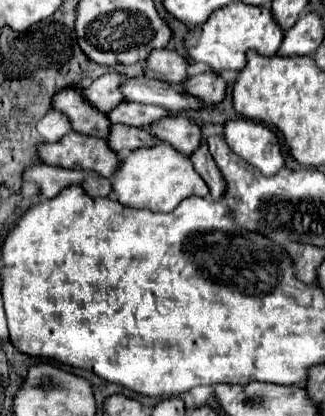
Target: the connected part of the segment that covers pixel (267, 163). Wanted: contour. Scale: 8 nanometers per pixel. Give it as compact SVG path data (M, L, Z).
M229 120L223 126L227 146L245 162L263 174L275 174L283 168L283 154L277 136L263 124L253 120Z

